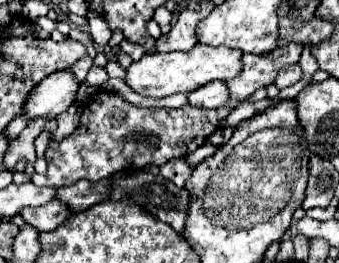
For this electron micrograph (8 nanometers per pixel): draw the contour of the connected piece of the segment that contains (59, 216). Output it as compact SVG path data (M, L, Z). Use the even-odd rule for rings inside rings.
M53 199L41 207L25 207L19 213L27 225L33 225L37 231L53 231L57 229L71 213L65 203Z

